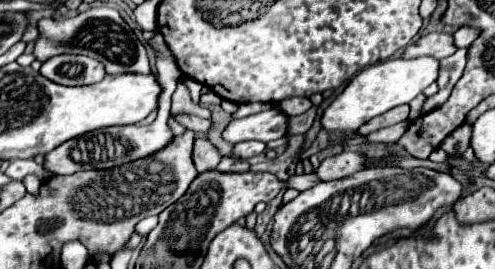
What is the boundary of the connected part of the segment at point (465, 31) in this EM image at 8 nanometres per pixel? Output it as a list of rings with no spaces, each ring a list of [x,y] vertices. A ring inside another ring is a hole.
[[[461,27],[455,33],[457,33],[457,39],[455,39],[457,47],[469,47],[475,41],[475,37],[479,35],[477,29],[469,29],[469,27]]]

